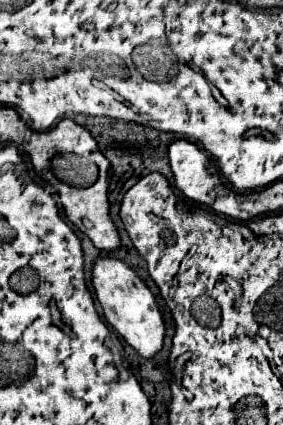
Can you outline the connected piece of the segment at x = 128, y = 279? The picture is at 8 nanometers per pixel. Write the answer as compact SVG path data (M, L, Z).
M97 257L93 265L93 289L109 325L143 357L153 357L163 347L165 325L157 301L137 273L117 257Z

